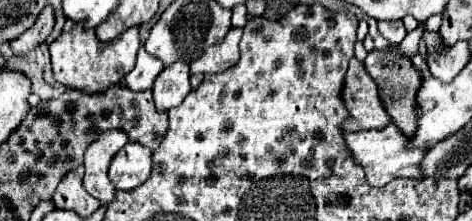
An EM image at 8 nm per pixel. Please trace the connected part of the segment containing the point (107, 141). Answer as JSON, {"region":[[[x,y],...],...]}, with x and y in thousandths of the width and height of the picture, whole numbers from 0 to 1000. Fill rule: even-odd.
{"region":[[[252,584],[218,593],[180,683],[180,792],[176,846],[214,919],[231,919],[244,891],[244,846],[227,801],[227,756],[239,701],[269,656],[269,611]]]}

